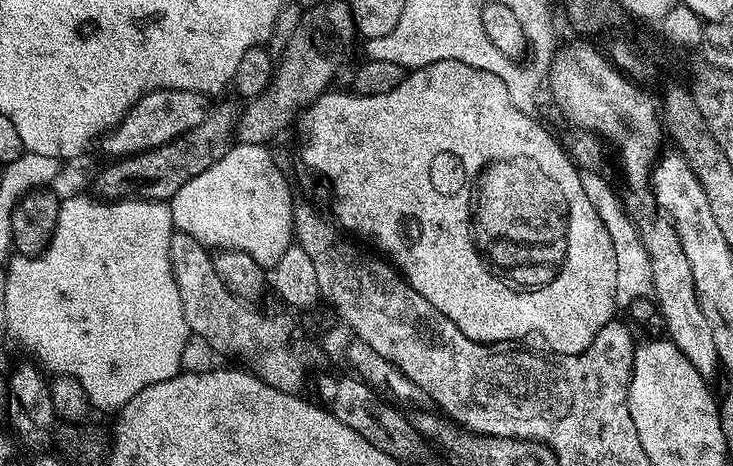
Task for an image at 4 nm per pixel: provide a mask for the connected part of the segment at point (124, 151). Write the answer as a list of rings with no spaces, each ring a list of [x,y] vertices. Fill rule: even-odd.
[[[158,88],[155,92],[145,92],[144,97],[131,105],[118,123],[99,137],[98,145],[108,158],[123,158],[148,152],[201,124],[206,115],[204,100],[201,93],[177,88]]]

